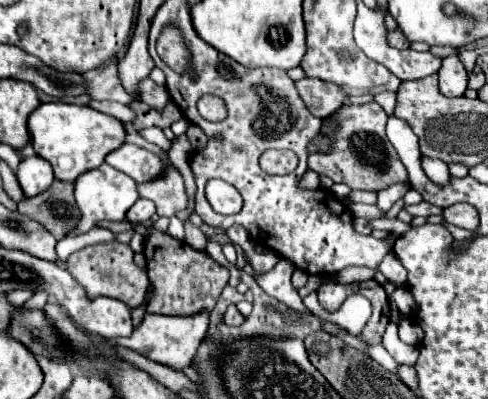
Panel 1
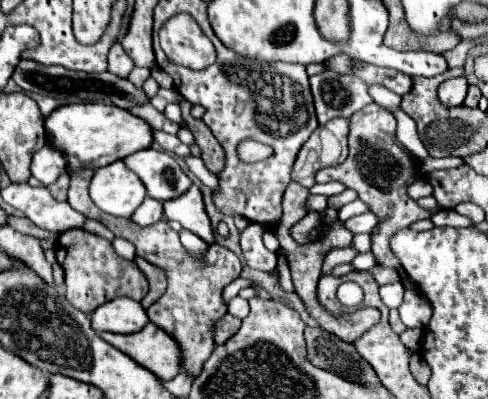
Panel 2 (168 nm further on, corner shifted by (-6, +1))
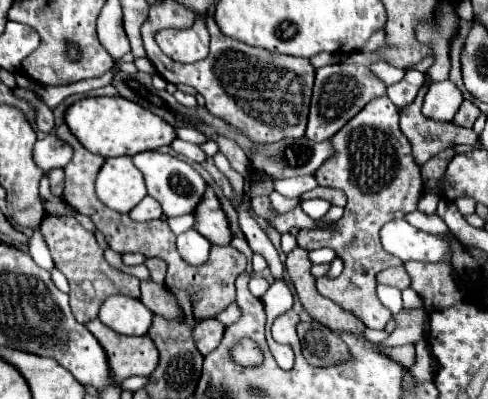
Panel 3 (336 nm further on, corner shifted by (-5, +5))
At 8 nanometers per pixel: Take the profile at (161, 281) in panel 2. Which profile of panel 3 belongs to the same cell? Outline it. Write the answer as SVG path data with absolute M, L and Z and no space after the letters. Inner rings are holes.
M147 259L145 265L147 265L149 273L151 273L151 279L155 283L163 283L163 279L165 279L165 265L163 265L163 261L161 259Z

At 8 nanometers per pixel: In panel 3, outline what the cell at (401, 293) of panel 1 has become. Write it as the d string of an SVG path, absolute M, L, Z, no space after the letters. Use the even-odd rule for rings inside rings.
M411 287L403 289L403 309L405 311L417 311L417 309L425 309L425 303L421 299L421 295L417 291L413 291Z

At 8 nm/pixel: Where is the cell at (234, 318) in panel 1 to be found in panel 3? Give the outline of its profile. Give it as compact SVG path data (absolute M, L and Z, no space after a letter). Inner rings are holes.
M205 319L203 323L199 323L199 327L195 327L195 343L199 351L203 355L209 355L221 343L223 333L225 333L225 325L217 319Z

